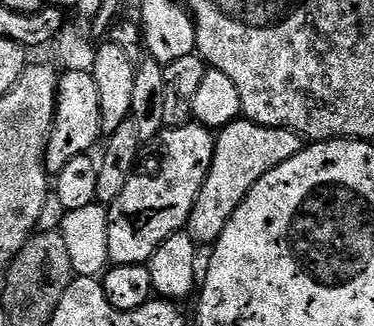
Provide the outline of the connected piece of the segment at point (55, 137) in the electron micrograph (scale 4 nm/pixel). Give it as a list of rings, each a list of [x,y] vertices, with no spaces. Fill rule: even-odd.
[[[64,71],[59,78],[55,125],[51,128],[51,137],[47,140],[45,166],[48,173],[58,174],[65,170],[65,166],[69,166],[69,162],[73,162],[73,158],[88,155],[92,151],[91,147],[100,143],[102,132],[103,119],[97,98],[97,82],[91,77],[90,72]]]

